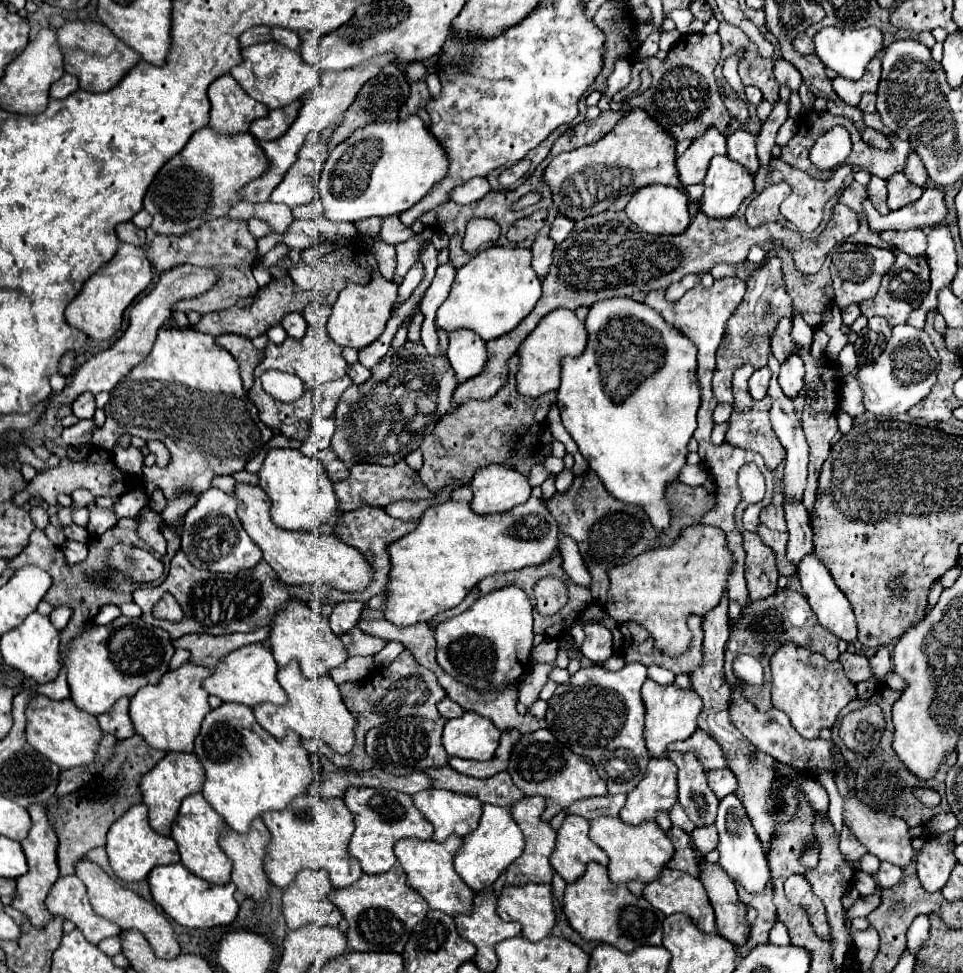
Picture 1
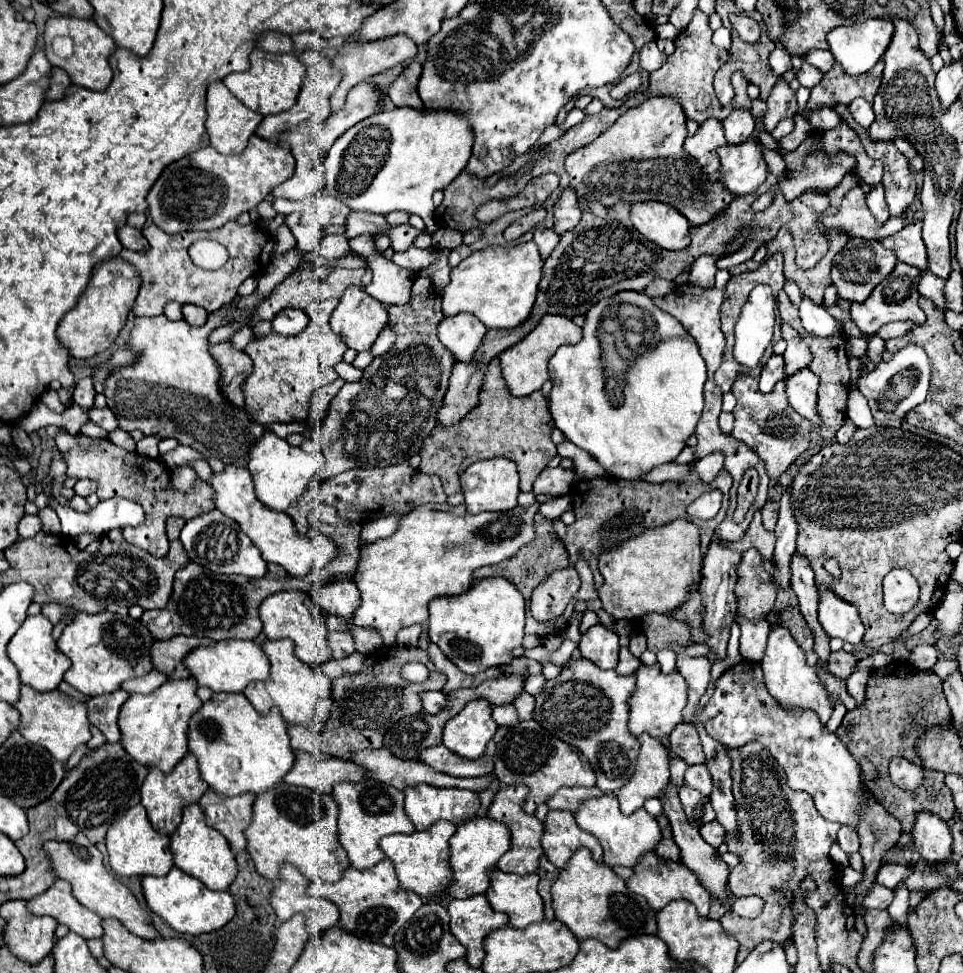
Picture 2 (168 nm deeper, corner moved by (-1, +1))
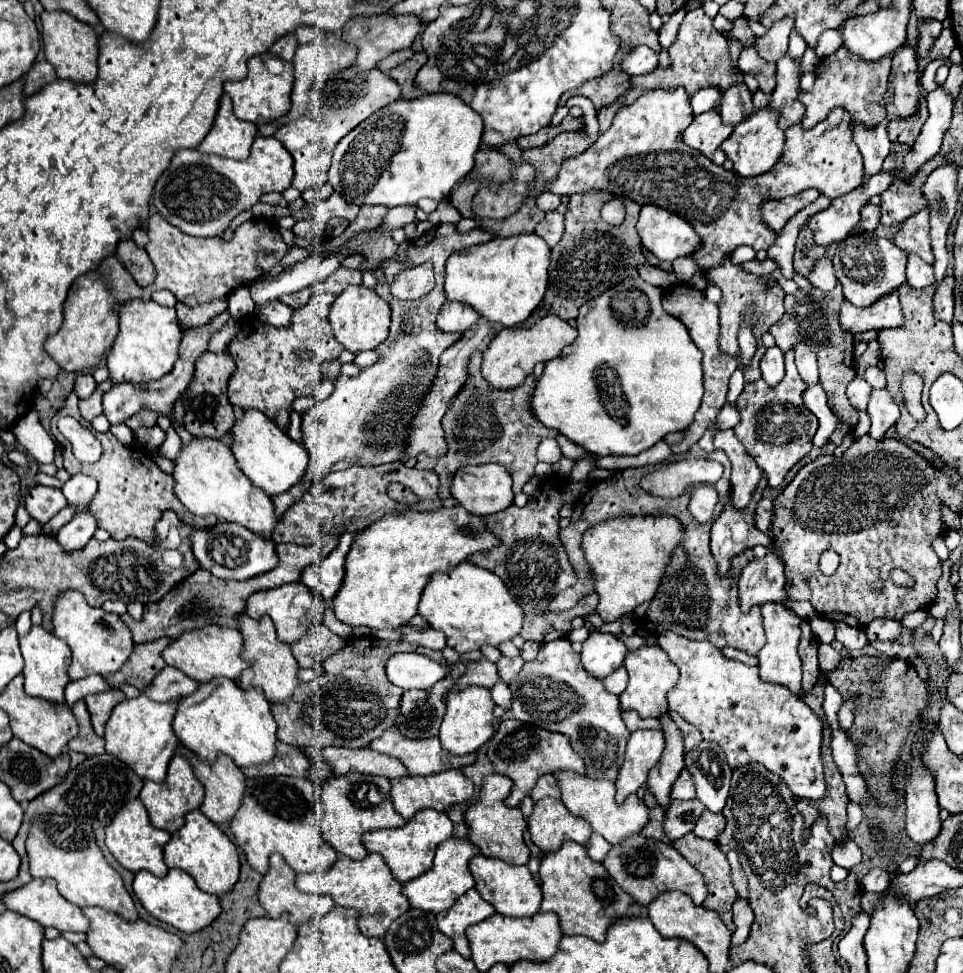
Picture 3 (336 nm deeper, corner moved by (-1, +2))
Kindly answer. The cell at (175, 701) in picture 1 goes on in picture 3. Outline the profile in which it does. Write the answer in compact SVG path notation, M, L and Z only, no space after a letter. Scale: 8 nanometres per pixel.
M146 694L120 702L106 724L106 752L126 762L140 778L162 782L168 772L168 764L178 748L178 738L172 730L172 718L176 714L180 698L170 702L154 702Z

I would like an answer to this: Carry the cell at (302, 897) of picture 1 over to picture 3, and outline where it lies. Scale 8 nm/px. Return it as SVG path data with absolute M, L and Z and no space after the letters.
M272 854L270 856L270 870L268 874L264 876L262 884L260 884L260 890L258 890L258 898L260 898L260 904L264 906L264 910L268 912L270 918L280 918L282 914L290 914L290 922L292 924L302 924L302 922L308 922L310 918L316 918L316 916L326 916L332 908L334 908L334 902L328 898L328 896L320 896L320 894L304 894L296 888L296 872L284 862L282 856L278 854Z

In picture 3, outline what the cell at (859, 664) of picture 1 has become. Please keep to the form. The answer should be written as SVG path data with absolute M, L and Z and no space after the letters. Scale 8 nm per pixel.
M822 644L822 646L818 648L818 662L820 662L820 668L822 668L824 672L832 672L832 670L836 670L836 668L840 666L842 656L840 656L840 652L836 652L830 644Z

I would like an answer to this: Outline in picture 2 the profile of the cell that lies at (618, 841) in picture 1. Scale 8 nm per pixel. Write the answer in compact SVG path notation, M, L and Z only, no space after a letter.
M612 793L582 801L578 805L574 817L576 817L576 823L580 825L580 829L592 833L600 841L600 845L604 849L604 863L610 867L614 867L614 865L634 867L634 863L638 863L640 855L646 851L652 851L660 839L660 827L658 827L656 819L644 807L640 807L632 815L622 815L622 811L618 807L618 799Z

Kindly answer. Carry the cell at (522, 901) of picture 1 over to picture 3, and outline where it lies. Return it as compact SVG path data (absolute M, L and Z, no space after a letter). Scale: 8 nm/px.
M478 854L474 856L474 860L470 860L470 870L476 880L478 894L486 902L490 902L496 908L496 912L504 916L534 916L540 910L542 892L540 886L534 882L528 866L510 866L502 860L494 860Z

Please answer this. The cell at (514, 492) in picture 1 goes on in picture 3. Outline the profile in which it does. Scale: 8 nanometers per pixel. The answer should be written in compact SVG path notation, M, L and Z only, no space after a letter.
M498 464L466 466L454 476L452 496L470 514L488 516L512 504L512 478L508 470Z

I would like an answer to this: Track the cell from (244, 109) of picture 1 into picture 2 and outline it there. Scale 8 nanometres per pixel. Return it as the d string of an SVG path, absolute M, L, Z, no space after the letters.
M222 81L210 83L208 87L208 101L206 101L206 131L210 135L210 145L222 153L222 155L234 155L242 153L248 145L248 139L254 135L256 127L262 121L262 115L250 111L248 107L242 107L238 99L228 91L228 87Z

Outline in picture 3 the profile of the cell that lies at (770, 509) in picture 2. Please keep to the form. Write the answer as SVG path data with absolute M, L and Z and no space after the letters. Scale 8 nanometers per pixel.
M762 498L758 502L758 508L756 508L756 526L762 532L770 532L770 526L772 526L772 506L774 506L774 502L768 500L768 498Z

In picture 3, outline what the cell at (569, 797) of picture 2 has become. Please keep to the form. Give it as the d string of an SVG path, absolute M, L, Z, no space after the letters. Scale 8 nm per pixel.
M552 774L542 776L542 778L538 780L538 784L534 786L532 794L530 794L530 798L532 798L534 802L538 802L538 800L542 800L542 798L546 798L546 796L560 800L560 788L558 788L558 780L556 780Z

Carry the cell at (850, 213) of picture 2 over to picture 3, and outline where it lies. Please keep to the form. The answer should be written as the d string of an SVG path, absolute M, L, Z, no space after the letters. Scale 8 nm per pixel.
M897 168L882 171L872 176L864 186L834 198L830 208L814 214L810 218L810 228L814 230L814 240L820 246L830 246L830 242L842 242L860 224L861 208L874 195L880 195L890 186Z

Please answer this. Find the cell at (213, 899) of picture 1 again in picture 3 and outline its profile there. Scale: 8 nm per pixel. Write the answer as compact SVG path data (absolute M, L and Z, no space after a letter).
M142 870L134 878L134 894L154 918L158 918L186 934L206 928L208 922L218 918L218 910L222 910L222 906L218 906L218 896L202 892L196 886L194 878L182 870L170 870L164 878L158 878L158 876Z

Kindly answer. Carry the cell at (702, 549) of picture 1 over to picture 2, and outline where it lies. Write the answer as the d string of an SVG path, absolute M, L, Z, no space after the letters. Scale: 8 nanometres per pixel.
M686 519L650 527L634 539L626 539L620 547L602 551L598 567L604 577L598 597L602 609L614 619L638 619L646 613L668 613L686 601L690 583L700 581L700 533Z

